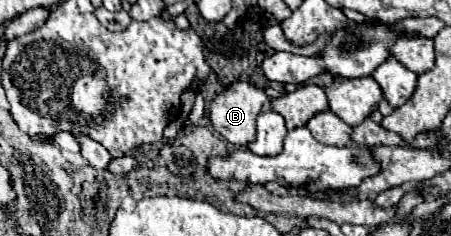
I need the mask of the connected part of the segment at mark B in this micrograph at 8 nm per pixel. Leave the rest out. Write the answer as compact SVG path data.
M238 81L214 99L210 123L228 143L246 147L256 139L256 117L266 101L268 95L262 89Z

